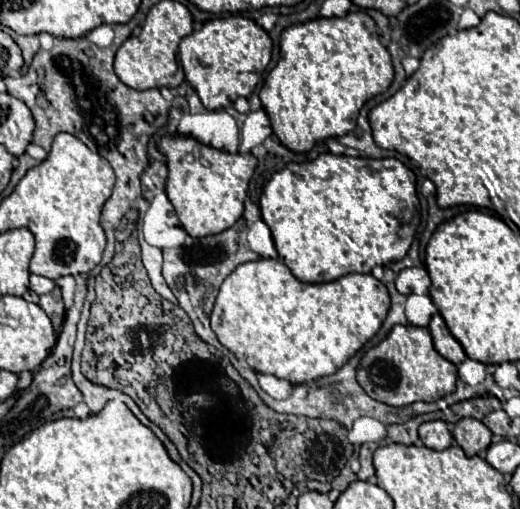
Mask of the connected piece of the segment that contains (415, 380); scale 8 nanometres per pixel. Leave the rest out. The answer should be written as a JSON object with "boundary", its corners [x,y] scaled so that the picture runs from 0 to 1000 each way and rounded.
{"boundary":[[[762,637],[731,676],[715,680],[696,699],[688,715],[688,750],[700,770],[719,786],[758,802],[785,798],[804,786],[831,790],[862,778],[877,766],[877,747],[877,719],[838,692],[827,648],[788,637]]]}

